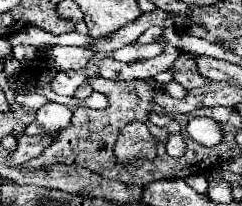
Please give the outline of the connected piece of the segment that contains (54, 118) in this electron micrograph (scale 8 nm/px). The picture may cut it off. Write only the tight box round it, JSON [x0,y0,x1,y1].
[27,102,71,136]

